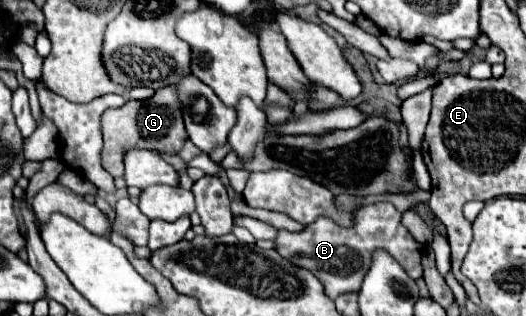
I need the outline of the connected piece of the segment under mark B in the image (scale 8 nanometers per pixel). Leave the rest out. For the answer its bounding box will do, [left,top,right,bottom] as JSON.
[275,203,423,299]

